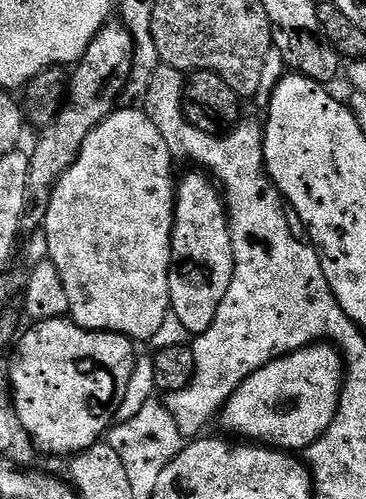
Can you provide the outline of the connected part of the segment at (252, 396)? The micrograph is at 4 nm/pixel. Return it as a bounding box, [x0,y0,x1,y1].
[218,342,346,445]

